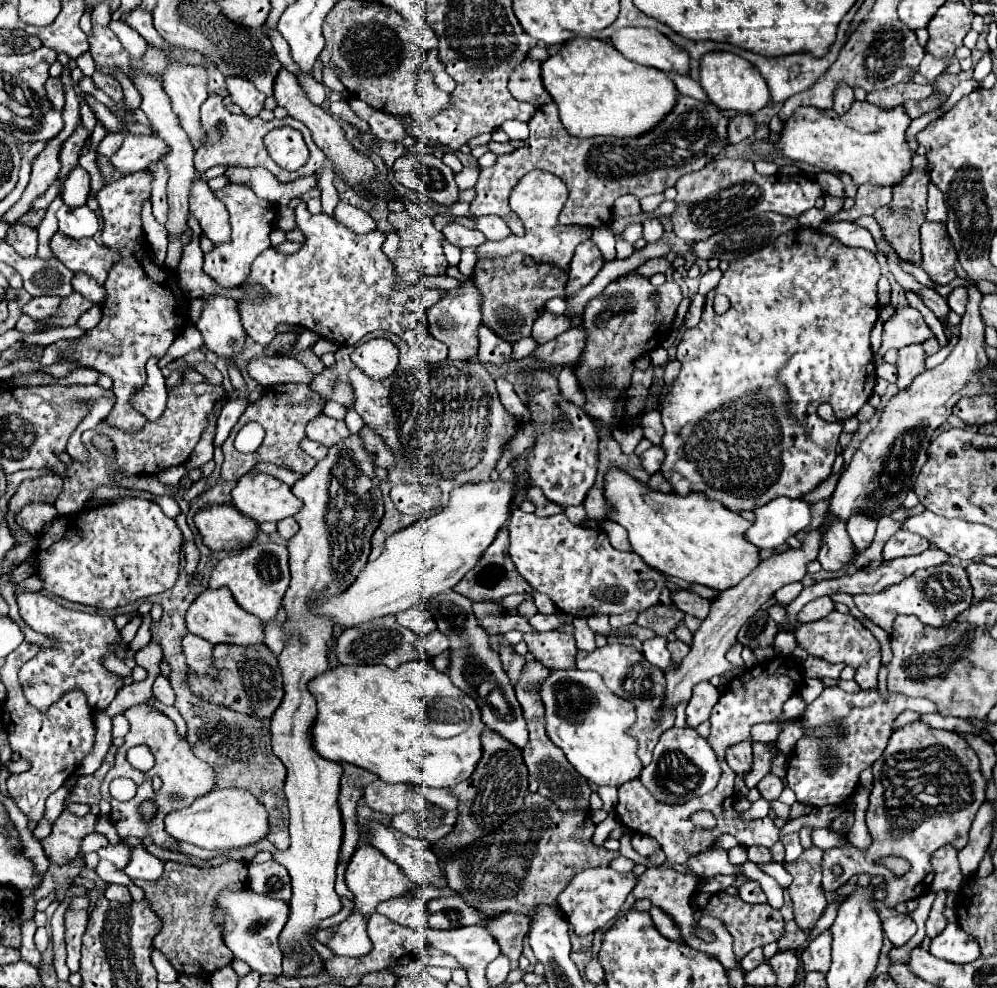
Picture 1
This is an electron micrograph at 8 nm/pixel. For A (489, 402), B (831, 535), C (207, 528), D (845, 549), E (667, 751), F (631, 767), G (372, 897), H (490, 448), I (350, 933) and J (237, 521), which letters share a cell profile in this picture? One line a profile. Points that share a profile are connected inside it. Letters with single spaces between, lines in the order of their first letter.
A H
B D
C J
E
F
G
I

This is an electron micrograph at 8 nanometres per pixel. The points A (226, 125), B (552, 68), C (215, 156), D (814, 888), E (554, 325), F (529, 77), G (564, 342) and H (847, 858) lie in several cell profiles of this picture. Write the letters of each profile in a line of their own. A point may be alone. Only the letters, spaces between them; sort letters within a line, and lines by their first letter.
A C
B
D
E
F
G
H

